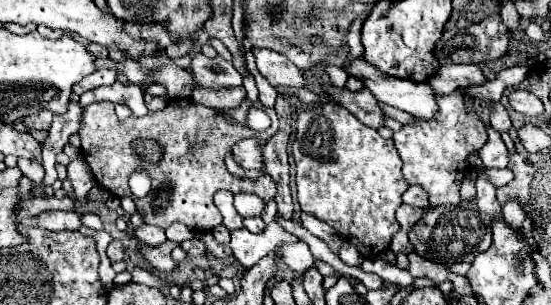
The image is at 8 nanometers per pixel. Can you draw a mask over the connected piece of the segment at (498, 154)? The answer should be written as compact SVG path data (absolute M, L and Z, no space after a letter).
M486 123L488 129L488 141L486 145L478 151L484 167L506 167L508 165L508 149L504 145L504 141L500 139L500 133L494 131L494 127L490 123Z

